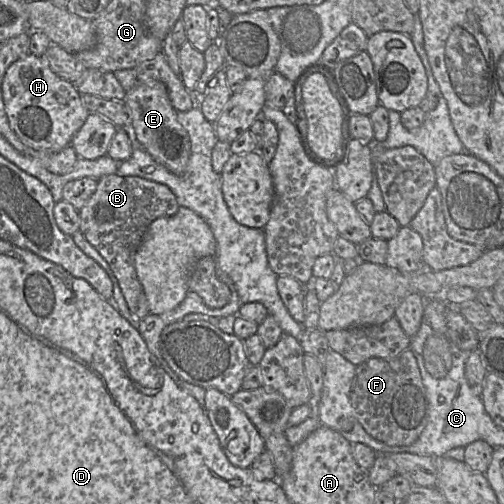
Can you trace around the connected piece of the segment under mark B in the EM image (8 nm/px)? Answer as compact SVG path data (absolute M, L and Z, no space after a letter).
M110 174L97 181L97 188L79 210L80 232L108 263L113 283L117 283L128 308L138 317L150 314L146 295L135 270L135 255L149 225L160 217L177 213L180 205L165 184L138 176Z

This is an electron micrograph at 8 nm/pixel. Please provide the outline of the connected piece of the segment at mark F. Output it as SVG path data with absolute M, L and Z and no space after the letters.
M407 349L394 358L371 358L356 366L350 402L356 419L373 438L389 446L409 446L427 424L429 401L416 357Z

